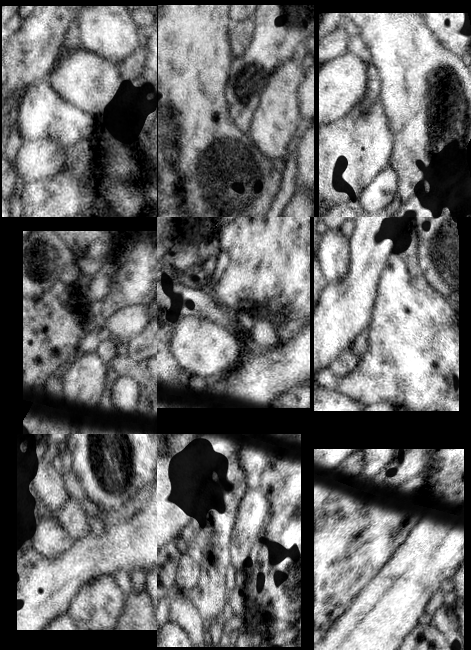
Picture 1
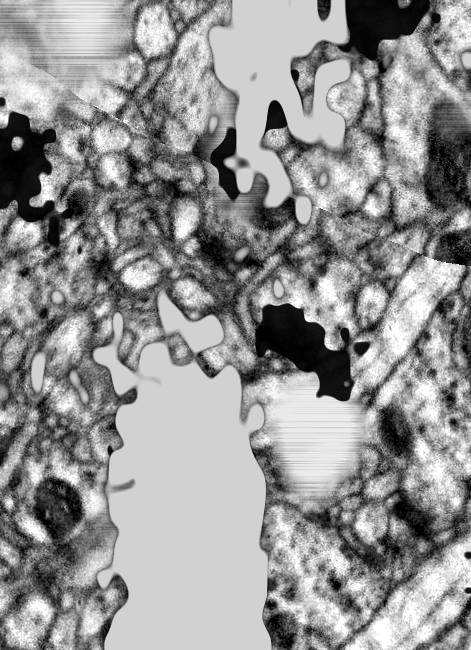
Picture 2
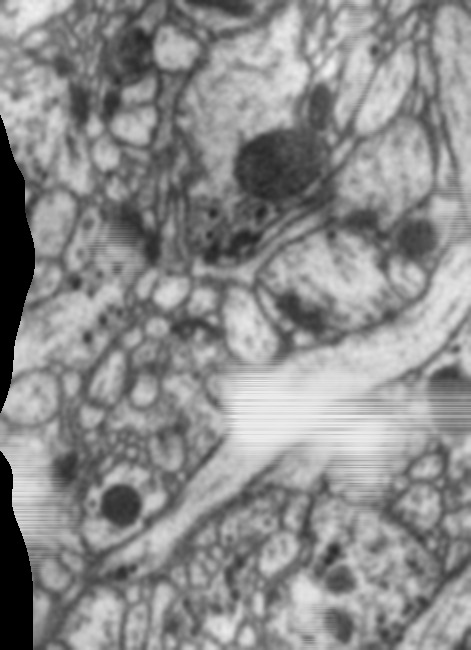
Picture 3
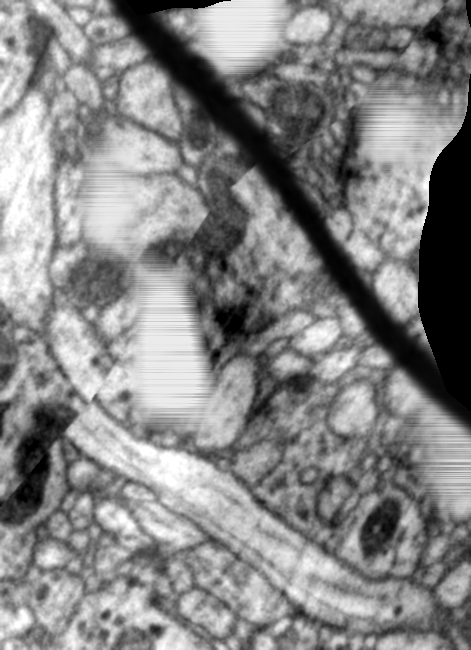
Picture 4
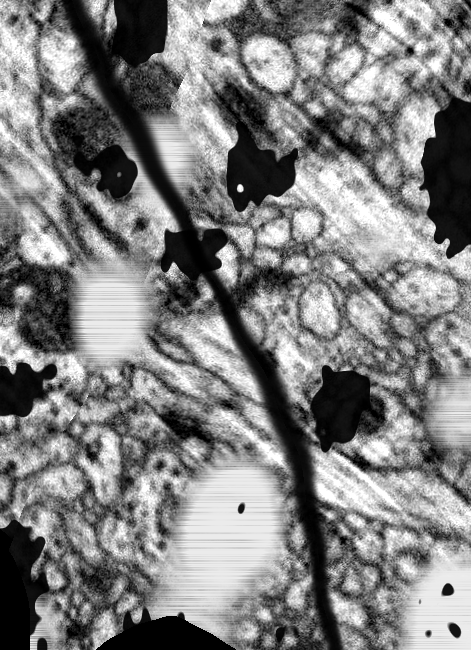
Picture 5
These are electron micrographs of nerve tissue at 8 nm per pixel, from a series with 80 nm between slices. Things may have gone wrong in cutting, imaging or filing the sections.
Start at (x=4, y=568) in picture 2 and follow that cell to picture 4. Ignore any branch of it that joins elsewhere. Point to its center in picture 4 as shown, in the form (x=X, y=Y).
(x=453, y=589)

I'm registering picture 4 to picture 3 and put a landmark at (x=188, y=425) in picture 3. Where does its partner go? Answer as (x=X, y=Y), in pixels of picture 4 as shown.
(x=306, y=480)

